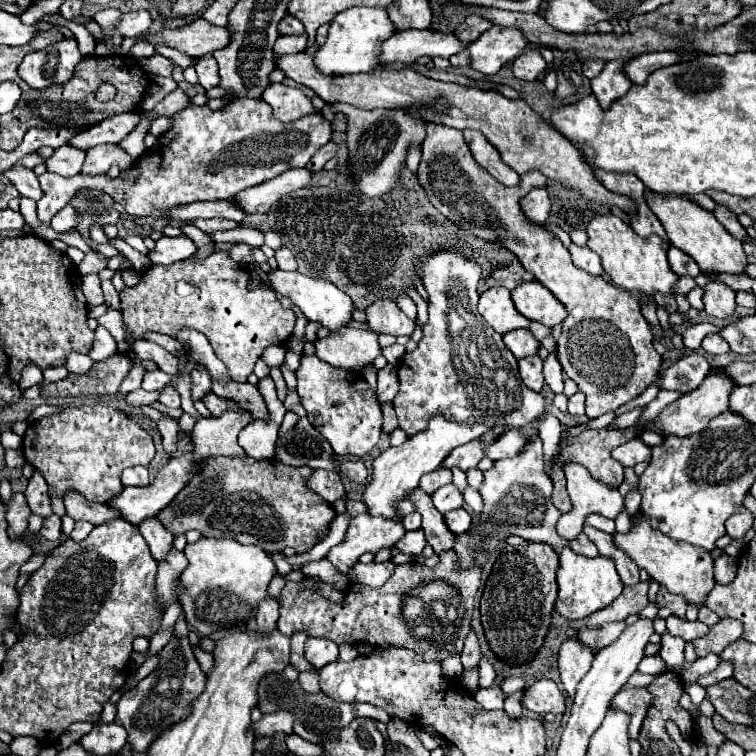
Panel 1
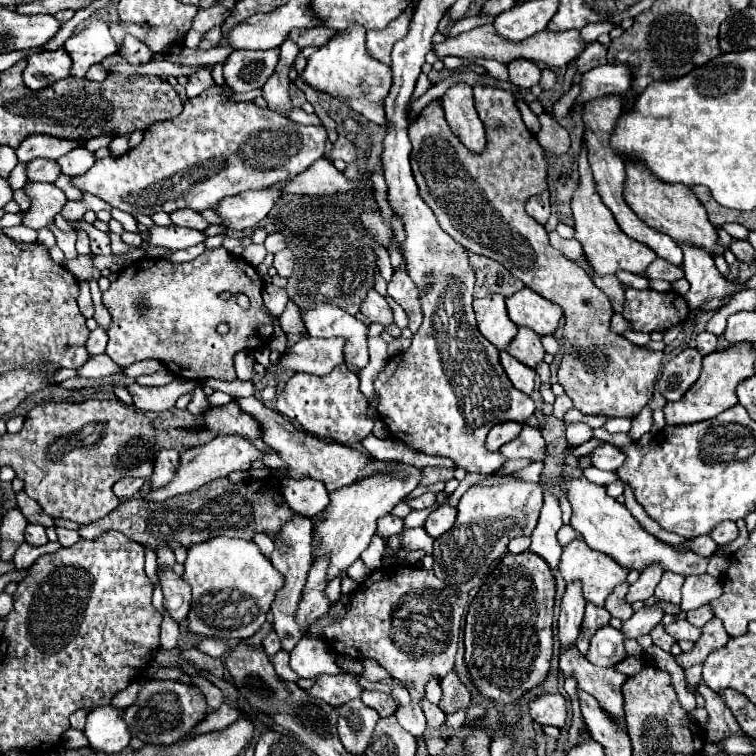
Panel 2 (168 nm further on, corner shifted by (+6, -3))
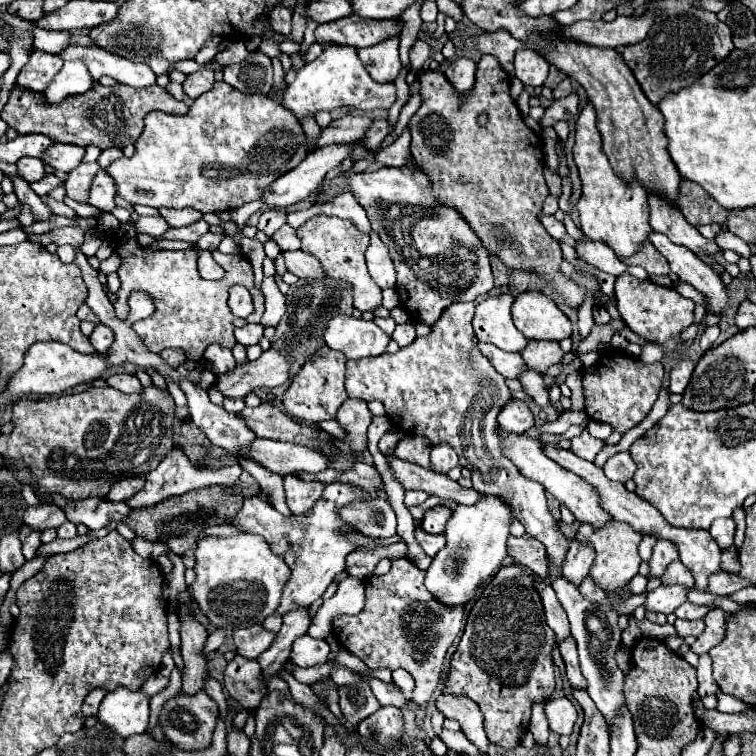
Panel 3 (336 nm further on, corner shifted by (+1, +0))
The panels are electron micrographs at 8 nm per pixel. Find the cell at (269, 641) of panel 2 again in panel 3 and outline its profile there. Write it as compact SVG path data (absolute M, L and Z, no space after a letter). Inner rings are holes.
M248 626L234 630L234 644L238 654L246 658L258 658L264 650L270 648L276 634L266 630L264 626Z

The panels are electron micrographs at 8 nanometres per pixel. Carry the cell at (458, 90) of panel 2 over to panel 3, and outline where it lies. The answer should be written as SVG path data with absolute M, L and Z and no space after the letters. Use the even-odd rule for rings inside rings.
M454 58L450 66L446 68L446 78L454 86L460 98L466 98L474 86L474 74L476 74L476 64L468 58Z

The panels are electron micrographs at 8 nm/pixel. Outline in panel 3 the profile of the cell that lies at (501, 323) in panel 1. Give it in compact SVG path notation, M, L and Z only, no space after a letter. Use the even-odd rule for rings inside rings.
M498 294L488 296L484 302L476 306L472 326L480 342L494 344L504 352L520 352L526 348L526 336L512 322L512 302L512 294Z

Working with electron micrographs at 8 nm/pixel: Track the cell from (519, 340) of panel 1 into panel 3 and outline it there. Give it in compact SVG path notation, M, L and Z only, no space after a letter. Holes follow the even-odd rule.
M528 340L528 346L520 354L526 366L538 374L546 374L546 370L564 356L560 344L554 340Z

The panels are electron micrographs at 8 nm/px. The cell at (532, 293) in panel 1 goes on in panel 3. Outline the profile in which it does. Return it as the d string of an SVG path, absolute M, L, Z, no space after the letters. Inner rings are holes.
M528 290L516 296L512 304L516 328L534 340L564 340L572 334L570 320L558 310L546 294Z

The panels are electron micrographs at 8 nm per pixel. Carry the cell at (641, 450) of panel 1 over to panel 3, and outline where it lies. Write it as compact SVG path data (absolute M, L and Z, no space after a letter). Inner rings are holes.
M586 430L580 438L572 438L572 446L570 446L570 450L572 450L574 454L578 454L580 458L594 462L596 454L598 454L604 446L606 446L606 444L604 444L602 440L592 438L592 436L588 434L588 430Z

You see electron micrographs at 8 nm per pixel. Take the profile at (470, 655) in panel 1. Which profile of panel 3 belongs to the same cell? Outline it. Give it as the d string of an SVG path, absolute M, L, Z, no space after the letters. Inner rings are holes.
M440 694L436 700L436 706L438 706L438 710L442 710L442 714L446 718L452 718L462 726L466 738L472 744L476 744L482 752L486 752L488 738L486 738L486 732L482 728L482 712L468 696Z

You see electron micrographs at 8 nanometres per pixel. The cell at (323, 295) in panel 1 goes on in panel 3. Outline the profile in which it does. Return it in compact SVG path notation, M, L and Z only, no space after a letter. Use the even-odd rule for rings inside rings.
M336 314L324 328L324 342L348 360L360 360L384 354L390 338L374 322Z

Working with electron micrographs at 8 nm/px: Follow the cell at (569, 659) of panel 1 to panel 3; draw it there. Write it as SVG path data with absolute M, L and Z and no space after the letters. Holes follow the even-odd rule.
M572 540L562 564L562 574L568 582L572 582L574 586L580 586L582 580L588 576L592 562L594 562L594 554L590 546L582 546L576 540Z

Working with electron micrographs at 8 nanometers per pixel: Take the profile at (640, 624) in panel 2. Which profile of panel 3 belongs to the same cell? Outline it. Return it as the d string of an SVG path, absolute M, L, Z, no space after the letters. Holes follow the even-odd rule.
M660 586L648 592L644 608L650 612L672 614L680 604L686 602L686 594L688 590L682 590L682 586Z

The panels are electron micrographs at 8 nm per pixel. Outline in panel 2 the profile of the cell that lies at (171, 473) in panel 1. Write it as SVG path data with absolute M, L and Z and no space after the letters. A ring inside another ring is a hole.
M215 437L207 445L193 447L189 451L181 453L181 465L179 465L173 481L167 487L163 487L163 489L157 489L153 493L147 493L145 499L149 499L149 501L165 501L165 499L173 497L173 495L195 491L201 485L205 485L209 481L215 481L219 477L227 477L233 471L249 471L255 461L263 459L263 455L265 455L265 451L257 449L253 443L249 443L243 437Z

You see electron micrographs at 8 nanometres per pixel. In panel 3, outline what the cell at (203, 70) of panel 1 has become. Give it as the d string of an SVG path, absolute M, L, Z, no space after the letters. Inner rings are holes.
M200 68L198 72L186 76L186 80L184 80L184 92L190 98L198 98L204 92L208 92L212 88L212 84L214 84L214 72L208 70L208 68Z

